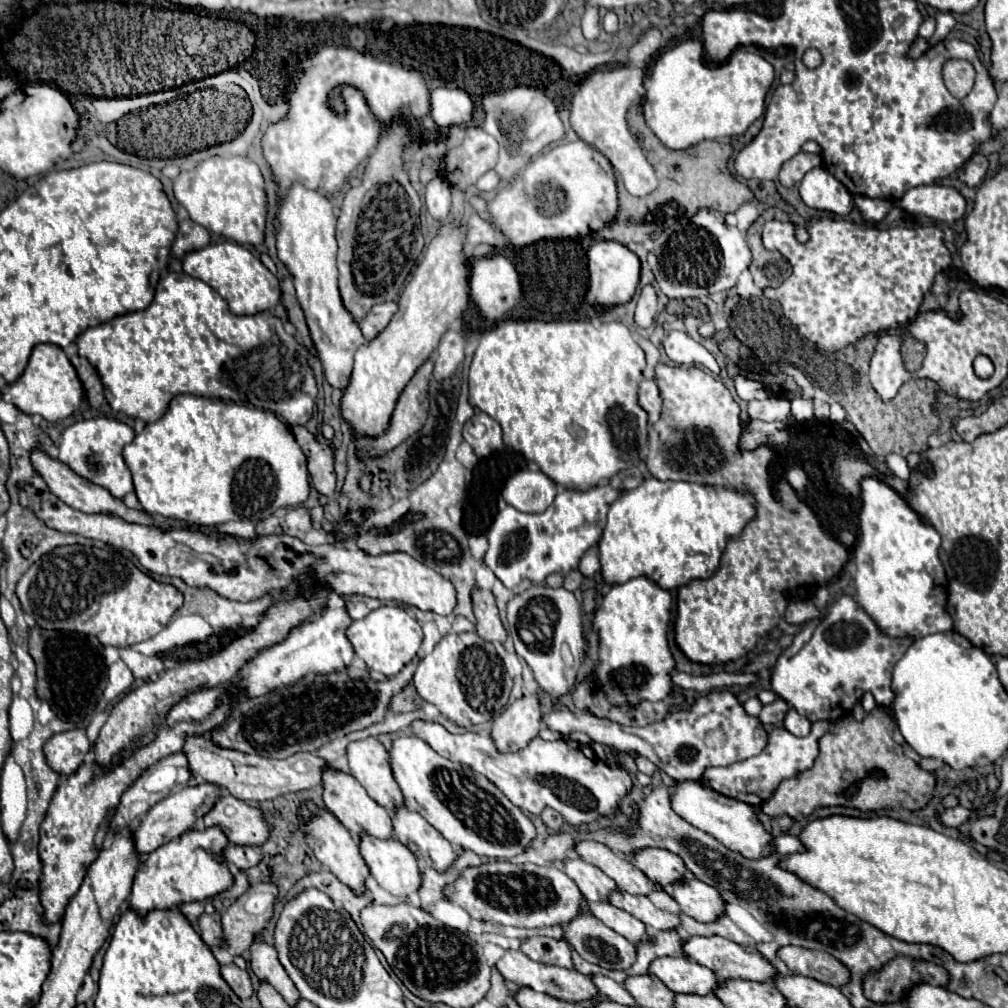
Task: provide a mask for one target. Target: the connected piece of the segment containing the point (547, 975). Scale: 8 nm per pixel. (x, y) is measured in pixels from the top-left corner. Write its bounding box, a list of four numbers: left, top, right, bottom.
[496,951,598,1001]

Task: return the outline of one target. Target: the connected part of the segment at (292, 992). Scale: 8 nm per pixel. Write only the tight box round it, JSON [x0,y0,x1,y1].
[250,939,300,1007]

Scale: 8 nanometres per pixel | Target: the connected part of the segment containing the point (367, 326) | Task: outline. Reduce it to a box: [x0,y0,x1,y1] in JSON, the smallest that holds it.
[360,301,396,341]

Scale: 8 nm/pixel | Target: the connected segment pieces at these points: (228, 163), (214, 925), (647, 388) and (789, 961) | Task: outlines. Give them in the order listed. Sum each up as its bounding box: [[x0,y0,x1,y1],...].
[[172,157,266,245],[198,913,224,947],[638,379,662,425],[778,947,850,987]]

